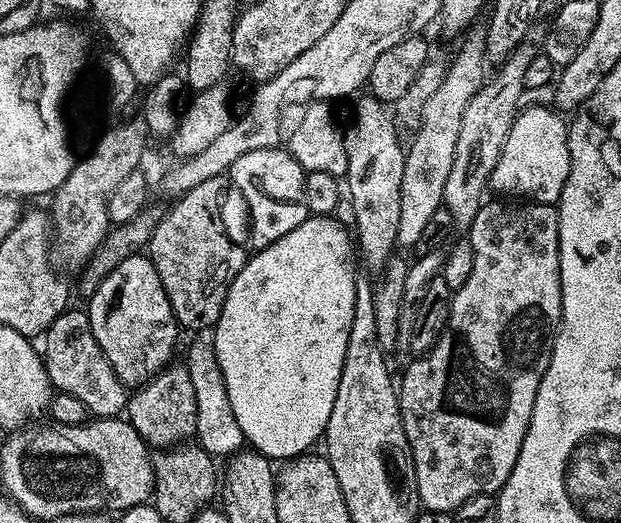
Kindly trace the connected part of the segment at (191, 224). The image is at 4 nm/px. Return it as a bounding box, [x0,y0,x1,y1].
[146,178,246,330]

